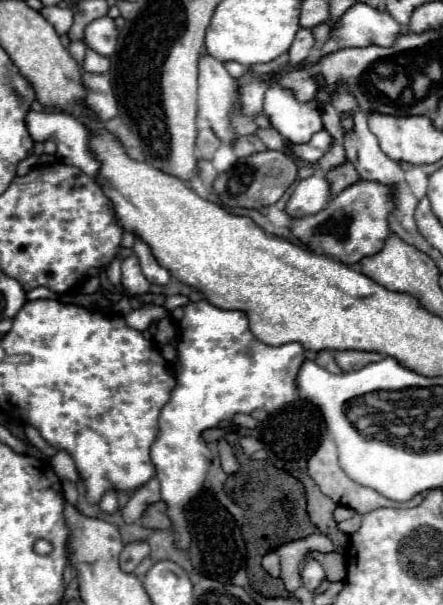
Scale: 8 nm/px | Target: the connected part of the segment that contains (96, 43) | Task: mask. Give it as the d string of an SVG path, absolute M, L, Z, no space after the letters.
M103 16L103 18L93 20L85 28L85 42L95 52L99 52L103 56L111 56L113 50L117 48L117 34L119 34L119 28L117 28L115 20L109 16Z

